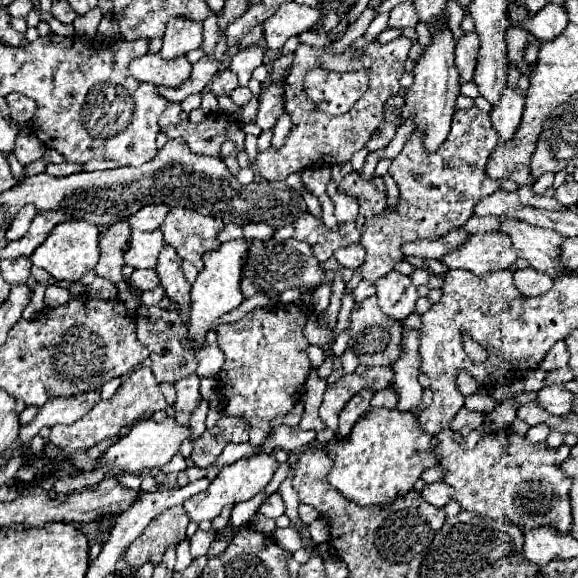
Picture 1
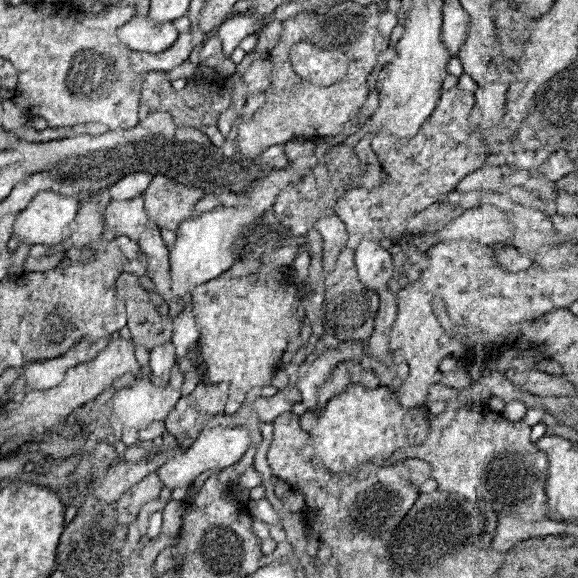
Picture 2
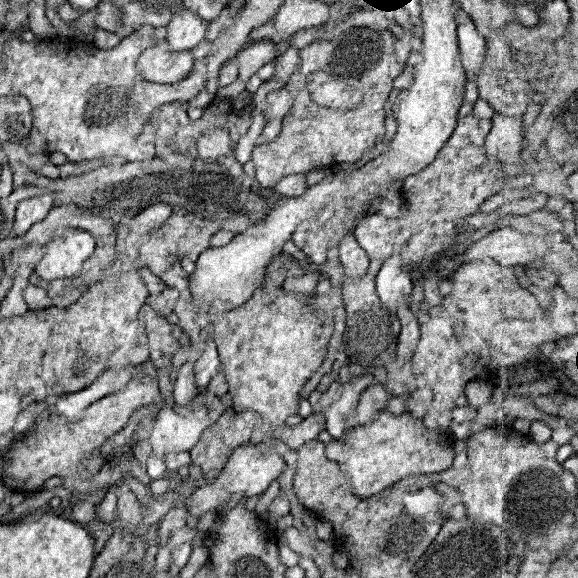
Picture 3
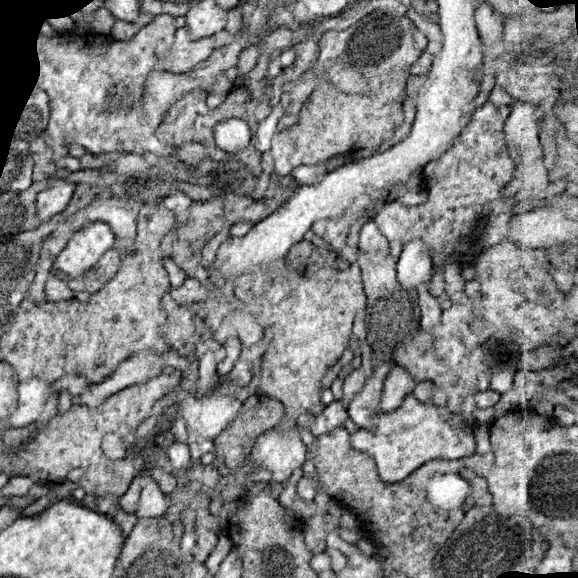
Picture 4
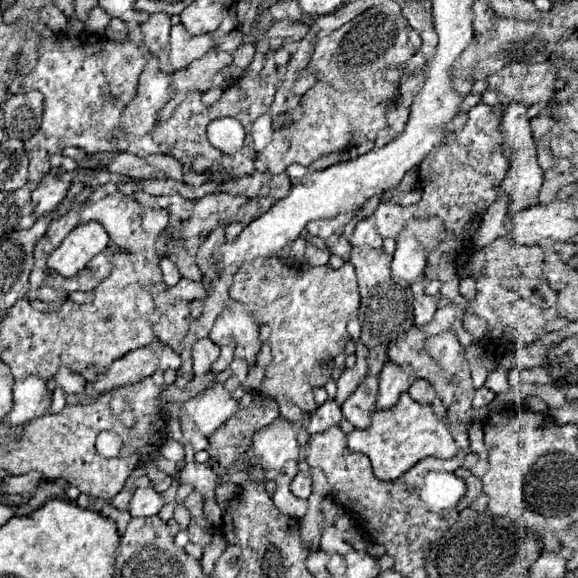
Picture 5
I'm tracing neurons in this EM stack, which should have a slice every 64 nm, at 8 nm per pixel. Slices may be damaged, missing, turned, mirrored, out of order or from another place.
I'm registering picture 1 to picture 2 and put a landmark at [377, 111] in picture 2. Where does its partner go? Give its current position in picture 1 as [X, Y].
[394, 137]

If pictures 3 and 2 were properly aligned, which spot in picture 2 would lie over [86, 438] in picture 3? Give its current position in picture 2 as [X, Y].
[61, 404]

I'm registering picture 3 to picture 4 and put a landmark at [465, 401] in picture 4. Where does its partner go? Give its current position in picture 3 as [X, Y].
[442, 415]

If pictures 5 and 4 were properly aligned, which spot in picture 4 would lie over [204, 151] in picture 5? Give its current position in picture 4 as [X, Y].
[210, 152]

